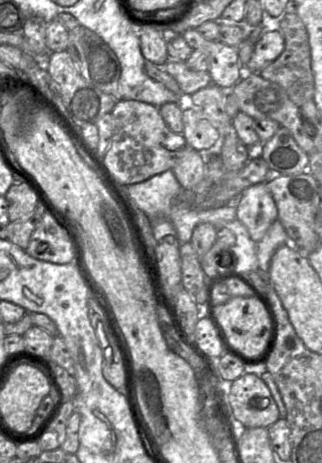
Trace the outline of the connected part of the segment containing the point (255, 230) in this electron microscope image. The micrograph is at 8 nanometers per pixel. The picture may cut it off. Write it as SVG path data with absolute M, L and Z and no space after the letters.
M266 182L254 184L241 193L237 207L237 219L247 228L255 242L264 237L271 224L278 219L278 209Z

